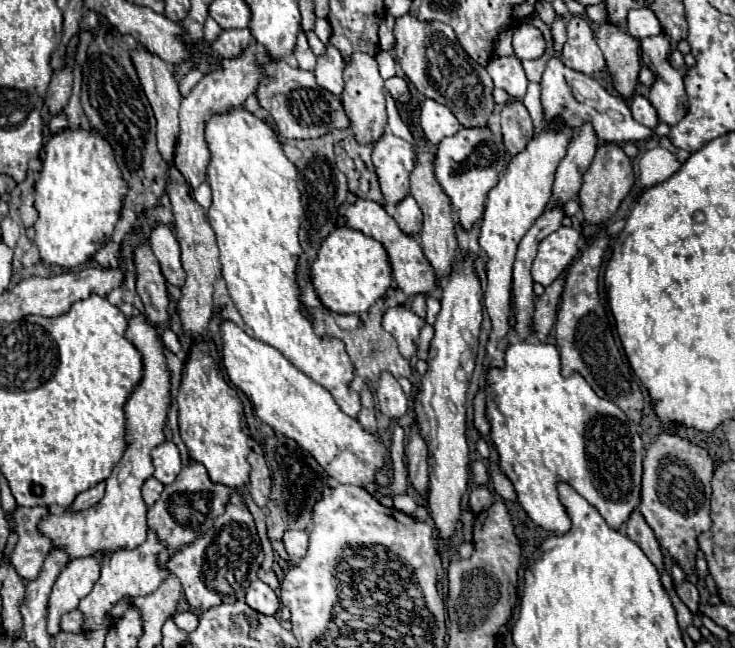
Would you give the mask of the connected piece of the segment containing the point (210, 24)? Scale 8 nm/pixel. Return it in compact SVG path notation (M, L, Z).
M208 18L206 24L204 24L204 40L206 42L214 42L220 36L220 32L222 32L222 28L212 18Z

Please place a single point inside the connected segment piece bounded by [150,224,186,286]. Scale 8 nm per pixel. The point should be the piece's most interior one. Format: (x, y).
(164, 245)

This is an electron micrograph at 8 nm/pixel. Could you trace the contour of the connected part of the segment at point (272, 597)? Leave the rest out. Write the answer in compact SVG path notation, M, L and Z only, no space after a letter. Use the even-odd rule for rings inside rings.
M256 580L246 590L246 604L260 614L276 614L278 612L278 596L264 582Z

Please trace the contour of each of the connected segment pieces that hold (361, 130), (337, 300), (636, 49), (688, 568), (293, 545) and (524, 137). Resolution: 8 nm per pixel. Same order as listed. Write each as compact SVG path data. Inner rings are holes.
M352 54L344 68L344 90L342 90L342 104L346 114L350 116L352 130L356 132L356 140L360 144L376 142L384 134L386 126L386 98L384 98L384 80L378 72L378 64L370 54Z
M338 226L322 242L312 264L312 284L320 302L336 314L362 314L376 304L392 284L392 268L384 246L348 226Z
M608 22L600 24L600 28L596 30L596 40L600 50L604 52L614 88L624 98L630 98L634 94L640 72L640 42L626 34L624 28L612 26Z
M660 434L644 456L642 494L638 510L654 530L658 544L672 556L686 574L696 570L698 534L712 526L710 520L710 480L714 464L708 452L696 444L690 444L674 434Z
M288 530L282 538L284 548L292 560L300 560L308 548L308 530Z
M512 100L508 102L502 112L502 134L504 134L504 144L508 148L508 152L514 156L520 150L524 150L524 146L528 144L528 140L534 134L534 126L532 126L532 118L526 110L526 106L520 100Z

